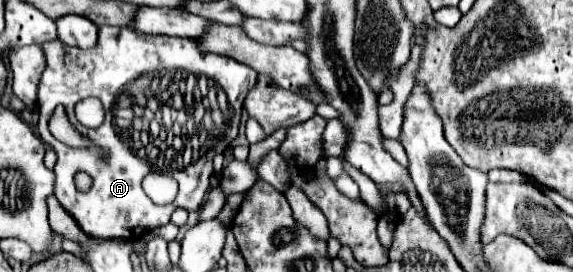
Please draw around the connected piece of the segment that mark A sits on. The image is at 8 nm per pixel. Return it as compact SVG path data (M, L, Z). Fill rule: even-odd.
M101 26L97 48L89 52L81 48L69 48L61 40L45 42L41 44L41 48L43 48L47 66L39 80L39 96L37 96L39 126L37 128L39 128L41 140L53 146L53 150L57 152L55 196L63 204L63 208L77 220L83 232L93 238L137 240L145 230L167 224L175 208L197 212L203 206L205 194L209 190L209 178L213 174L213 156L221 154L237 136L243 100L251 90L251 68L225 56L203 54L197 50L195 40L189 40L189 38L141 36L131 28L121 28L121 26ZM159 72L189 72L191 76L205 76L207 80L213 80L213 84L217 84L225 92L229 100L229 108L233 110L233 116L229 118L229 128L225 128L225 136L215 136L211 140L209 150L205 150L191 166L179 168L179 166L171 166L171 162L167 164L165 148L159 146L159 134L151 134L149 126L151 126L153 114L147 112L145 90L149 90L153 80L139 80L139 78L145 78L145 76L155 78ZM89 96L99 98L105 110L105 120L99 128L87 128L79 124L73 112L75 104ZM59 104L65 108L73 126L81 134L89 136L101 148L95 148L91 152L75 150L51 136L47 122ZM97 150L105 150L109 154L109 160L101 162ZM167 168L173 168L173 170L167 170ZM79 170L87 172L93 178L93 186L87 194L81 194L75 188L73 176ZM151 170L169 174L177 180L179 194L175 202L157 206L153 200L145 196L141 182Z

